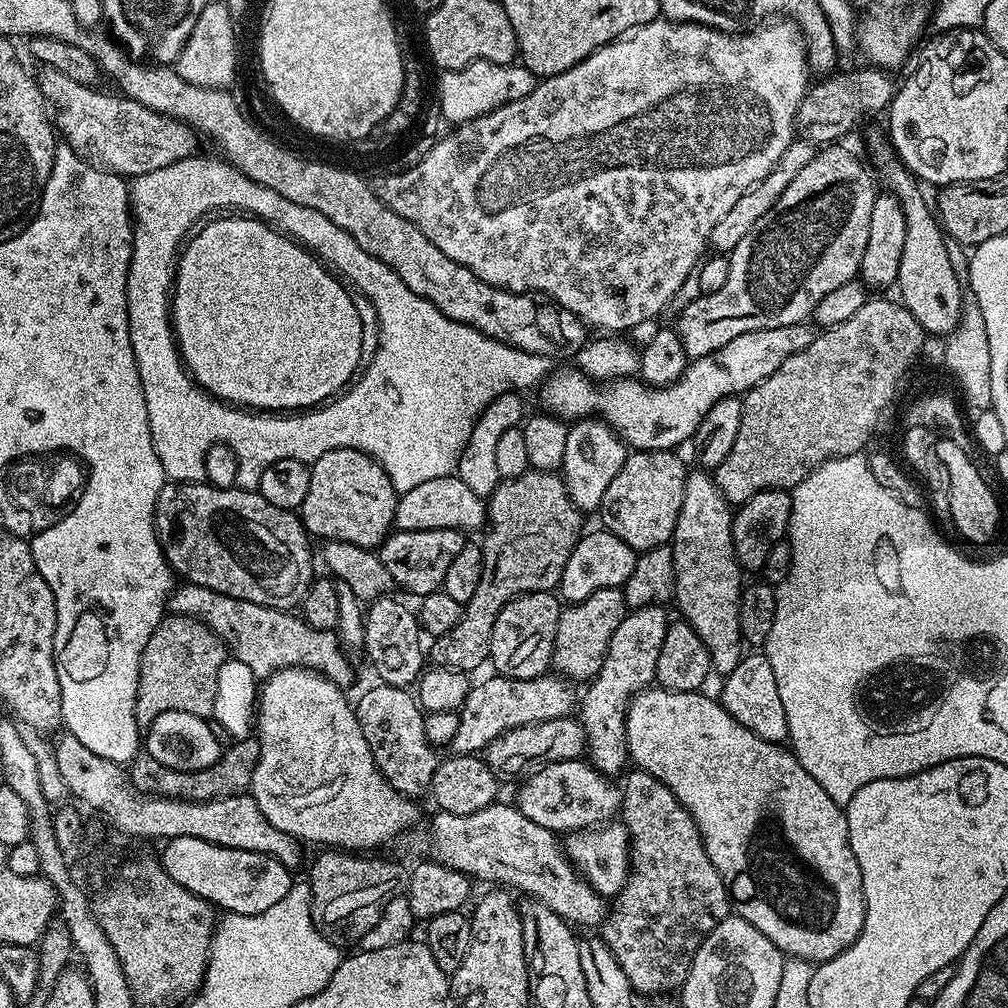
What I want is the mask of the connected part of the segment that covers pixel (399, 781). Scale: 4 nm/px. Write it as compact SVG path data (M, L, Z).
M373 683L373 688L368 688L360 696L360 701L355 701L354 707L358 726L362 726L362 738L366 738L366 746L374 754L374 762L381 774L394 786L394 790L401 792L409 798L420 798L420 795L429 791L436 768L440 765L441 757L437 749L426 738L424 729L425 713L422 711L417 697L411 696L408 688L395 688L389 684Z

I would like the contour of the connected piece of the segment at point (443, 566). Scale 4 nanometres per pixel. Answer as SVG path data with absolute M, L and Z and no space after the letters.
M459 528L442 530L393 531L378 549L380 560L390 570L390 578L397 589L405 588L416 598L443 589L446 569L454 562L458 550L466 543L465 533Z

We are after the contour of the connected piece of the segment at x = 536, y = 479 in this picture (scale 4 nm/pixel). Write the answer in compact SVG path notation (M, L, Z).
M530 470L526 474L522 474L513 480L505 480L492 491L492 495L486 500L486 531L483 533L482 539L482 578L478 581L478 586L474 590L474 598L470 598L470 602L464 605L464 613L458 622L458 626L454 626L454 630L450 630L446 634L435 637L430 644L430 660L436 666L451 666L457 672L475 673L474 670L480 663L489 659L488 651L490 650L490 638L494 634L494 622L498 618L498 614L503 608L509 604L516 596L521 596L524 592L552 592L559 585L562 578L562 570L566 570L566 562L570 562L570 554L574 550L574 546L580 541L582 533L585 531L585 517L582 515L576 503L570 498L570 494L564 485L563 475L556 472L538 472Z

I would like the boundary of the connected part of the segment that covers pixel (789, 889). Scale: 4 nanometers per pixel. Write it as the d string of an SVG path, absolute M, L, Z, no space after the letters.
M649 686L642 692L636 693L628 704L626 712L628 755L631 763L637 769L651 776L657 776L665 786L678 798L698 826L700 836L703 838L704 848L707 850L710 862L724 877L728 886L731 907L735 915L742 917L751 926L760 930L785 957L806 960L809 962L823 962L842 954L860 936L864 925L864 891L862 890L862 870L858 870L858 858L854 858L854 850L850 850L848 837L847 811L830 794L810 778L803 766L798 762L795 752L789 750L784 744L766 742L742 726L731 714L724 709L719 699L704 696L703 691L675 692L659 686Z

